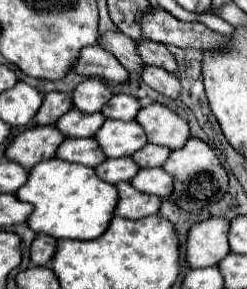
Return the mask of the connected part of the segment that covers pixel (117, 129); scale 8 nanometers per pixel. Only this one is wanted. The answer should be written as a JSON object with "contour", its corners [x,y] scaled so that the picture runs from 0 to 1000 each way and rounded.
{"contour":[[[429,415],[381,478],[397,478],[397,498],[437,547],[534,540],[599,498],[591,457],[551,415]]]}

